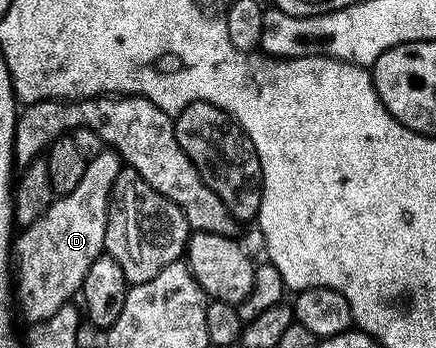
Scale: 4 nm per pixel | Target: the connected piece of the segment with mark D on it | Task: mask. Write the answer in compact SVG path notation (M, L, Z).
M109 149L88 159L80 185L72 193L57 196L52 206L17 236L16 307L21 318L23 315L30 323L44 321L81 292L84 273L104 254L110 190L123 166L118 152Z

